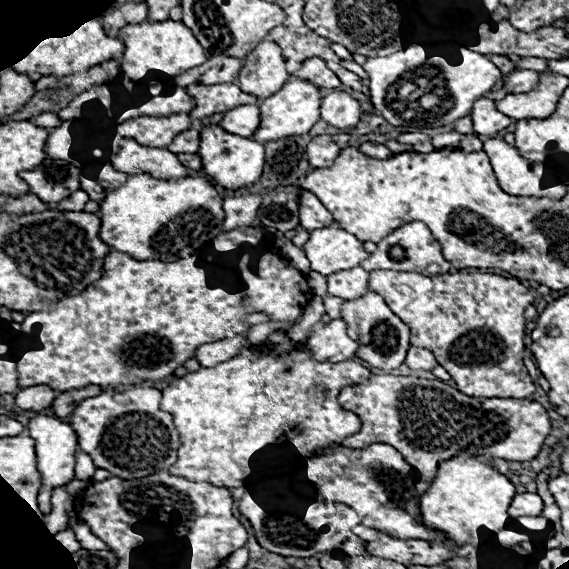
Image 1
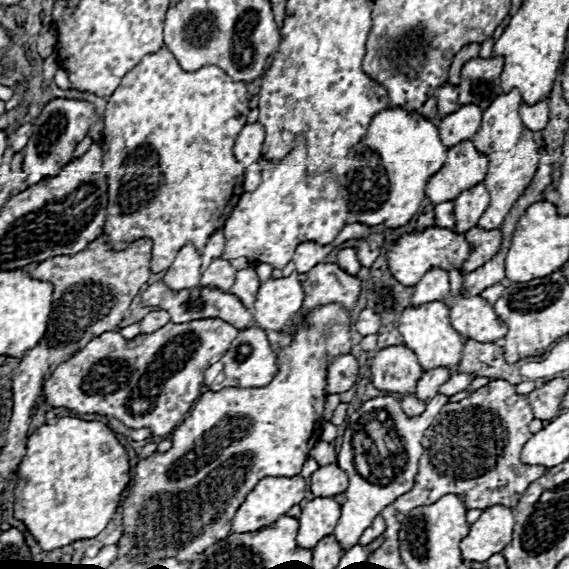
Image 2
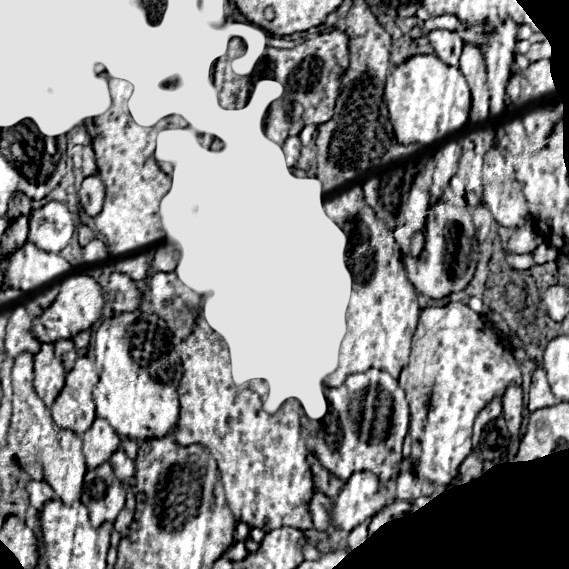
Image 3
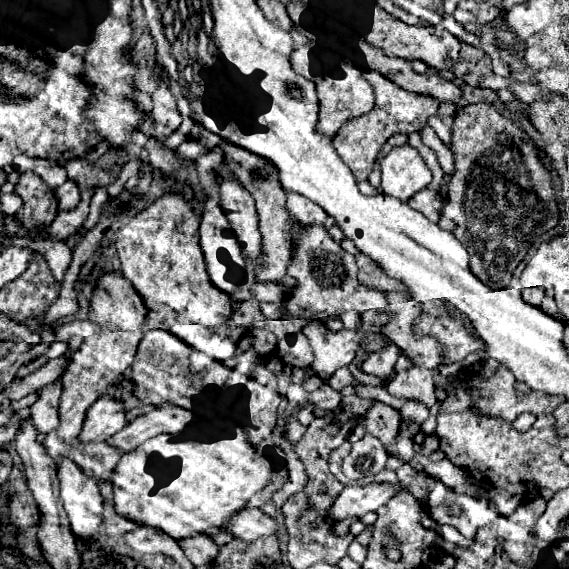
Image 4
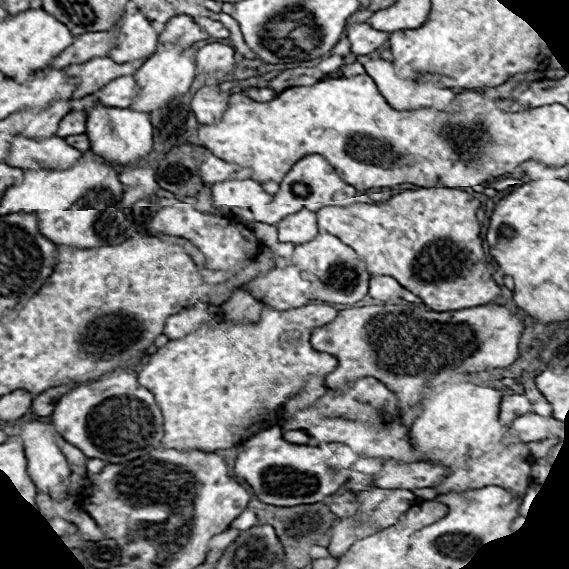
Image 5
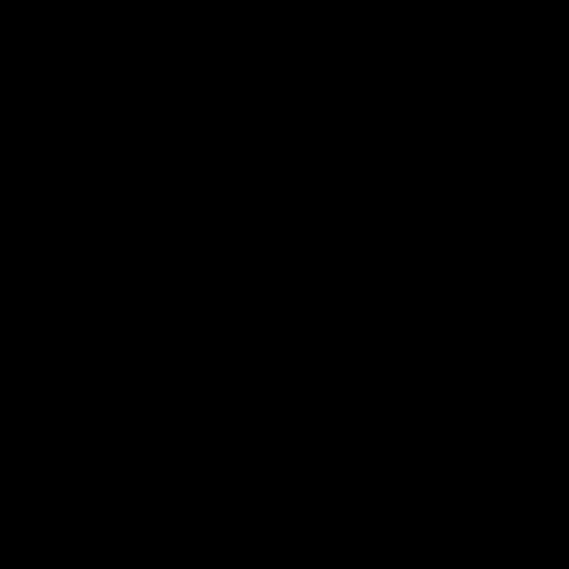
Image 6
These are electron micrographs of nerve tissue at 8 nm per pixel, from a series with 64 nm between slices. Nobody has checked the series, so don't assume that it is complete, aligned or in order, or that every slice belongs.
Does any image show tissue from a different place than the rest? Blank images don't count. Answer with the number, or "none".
4

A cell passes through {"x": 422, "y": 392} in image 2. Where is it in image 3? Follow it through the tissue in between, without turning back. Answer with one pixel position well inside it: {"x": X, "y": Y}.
{"x": 15, "y": 233}

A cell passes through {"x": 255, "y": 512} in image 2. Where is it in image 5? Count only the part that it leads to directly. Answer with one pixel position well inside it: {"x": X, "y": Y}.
{"x": 400, "y": 94}

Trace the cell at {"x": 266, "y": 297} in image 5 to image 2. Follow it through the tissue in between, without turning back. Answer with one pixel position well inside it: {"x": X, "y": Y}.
{"x": 185, "y": 274}

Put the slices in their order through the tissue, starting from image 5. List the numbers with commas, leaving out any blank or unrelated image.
5, 1, 3, 2

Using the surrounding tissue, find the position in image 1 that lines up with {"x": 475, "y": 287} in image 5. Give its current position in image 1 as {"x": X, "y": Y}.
{"x": 510, "y": 379}

